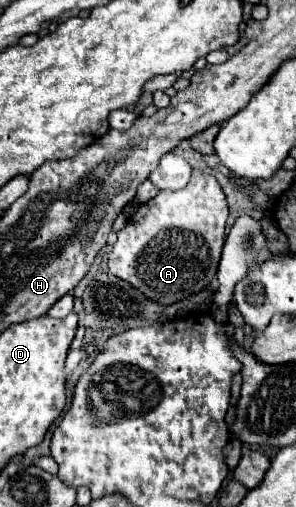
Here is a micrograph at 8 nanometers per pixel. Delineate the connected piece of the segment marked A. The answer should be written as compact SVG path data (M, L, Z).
M192 170L192 178L182 190L160 190L156 198L142 204L128 224L118 232L118 240L108 258L108 268L120 280L134 284L144 296L164 306L202 292L216 278L224 244L228 206L224 190L214 174Z

